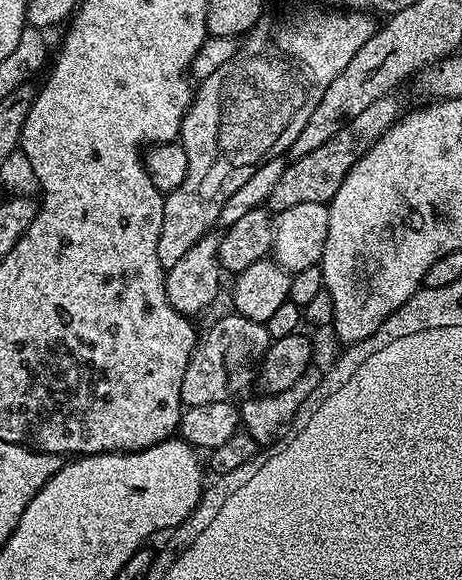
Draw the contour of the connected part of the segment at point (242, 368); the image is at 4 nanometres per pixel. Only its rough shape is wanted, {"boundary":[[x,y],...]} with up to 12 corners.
{"boundary":[[228,313],[183,373],[185,407],[230,402],[254,382],[265,324]]}

